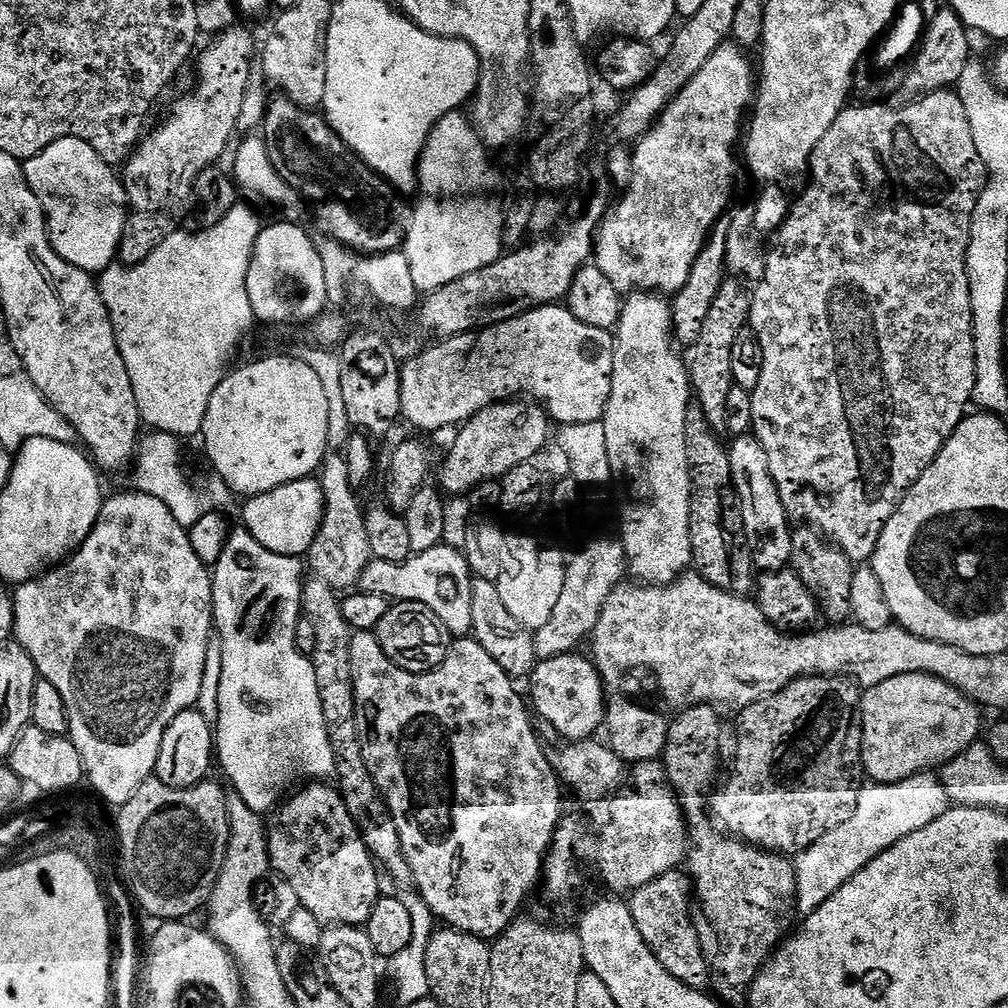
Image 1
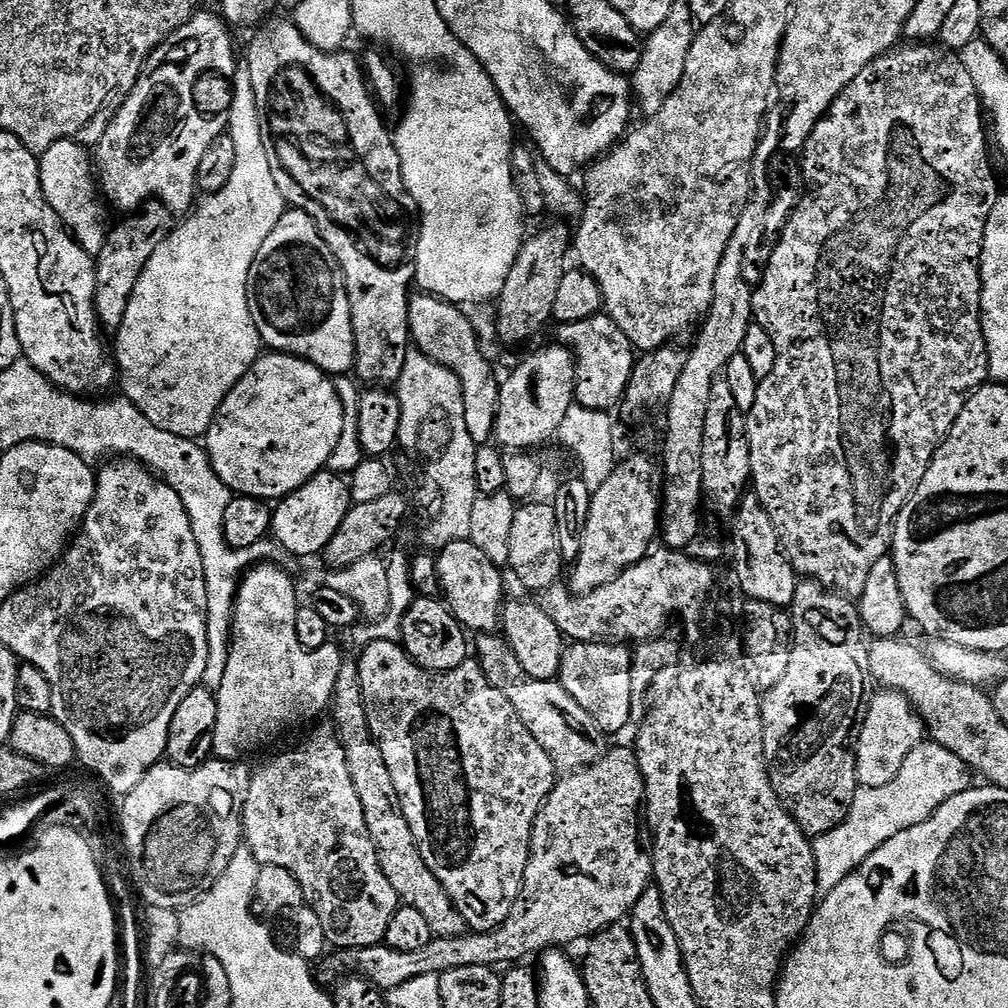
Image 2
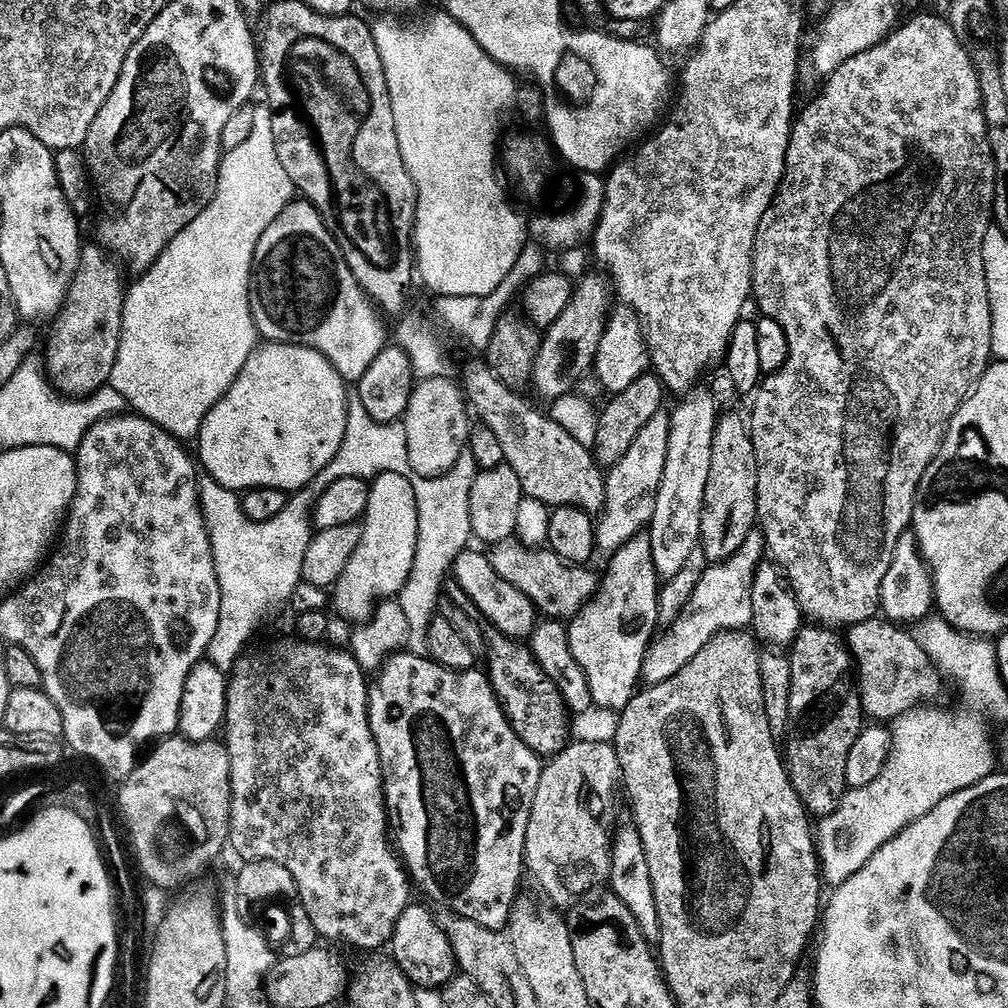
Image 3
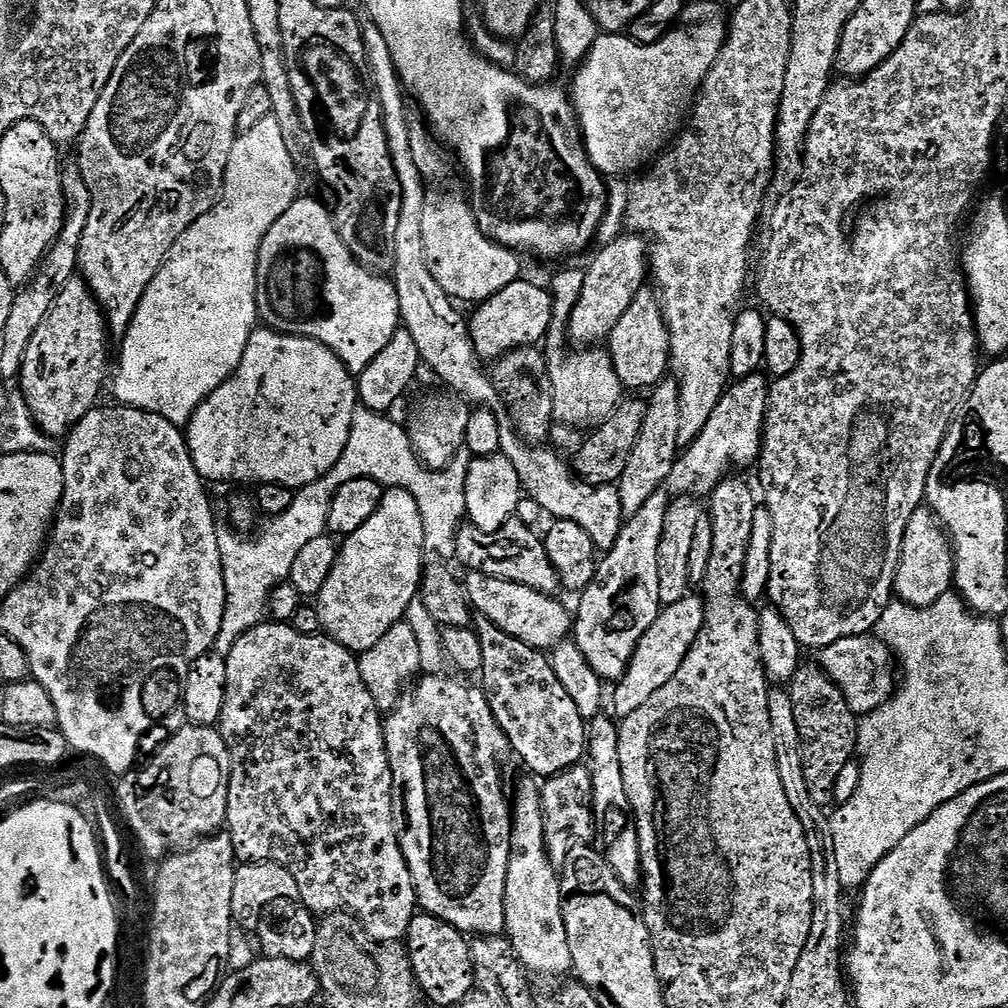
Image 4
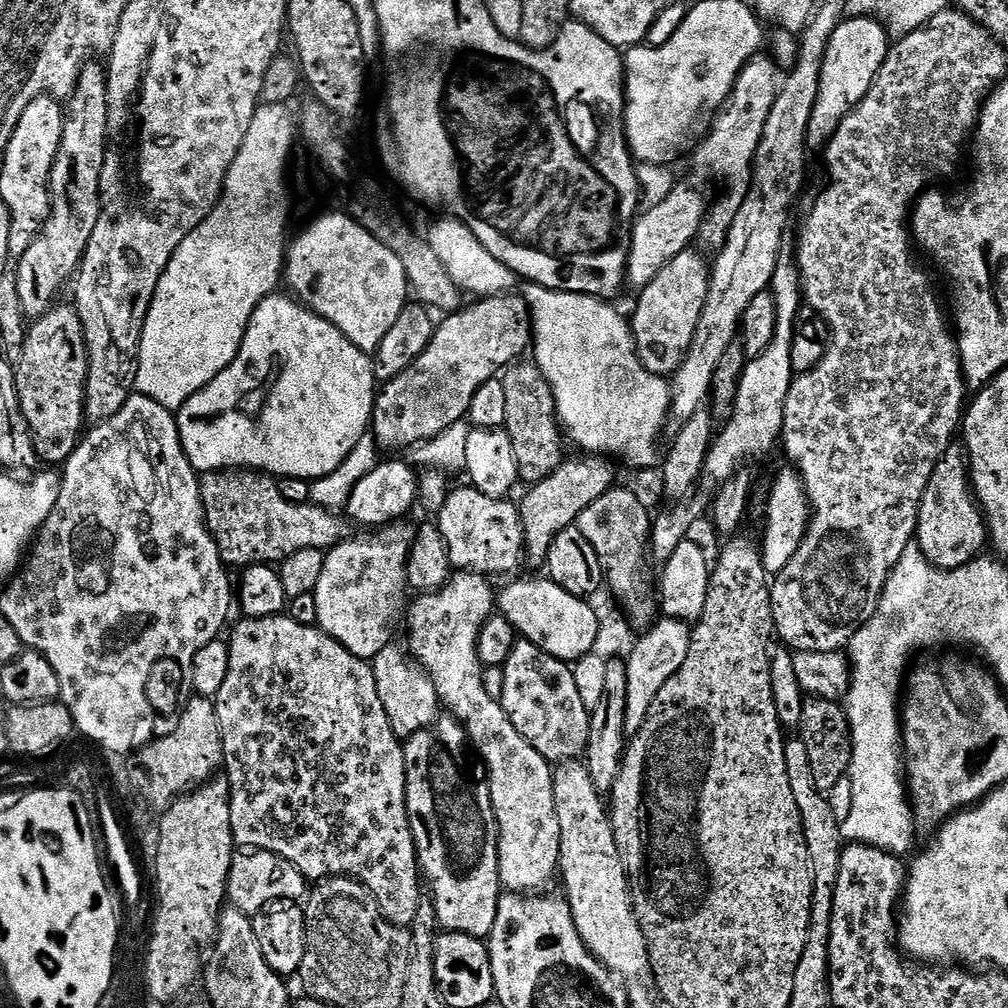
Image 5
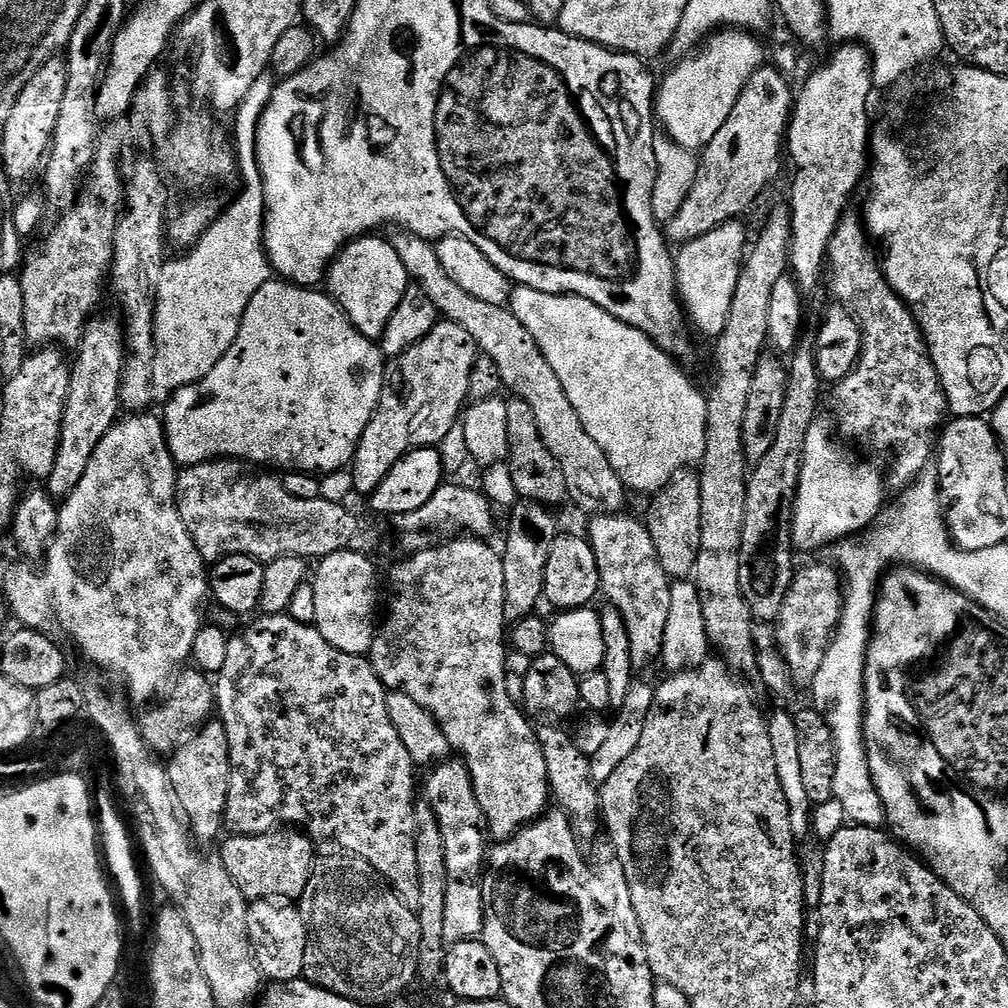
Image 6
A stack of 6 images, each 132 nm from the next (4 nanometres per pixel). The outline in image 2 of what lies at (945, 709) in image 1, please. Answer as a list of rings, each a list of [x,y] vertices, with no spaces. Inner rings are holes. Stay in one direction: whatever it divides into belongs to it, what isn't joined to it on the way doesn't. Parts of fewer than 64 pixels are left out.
[[[880,690],[876,697],[869,699],[866,704],[864,719],[858,729],[858,735],[854,745],[856,753],[856,779],[865,789],[881,788],[886,786],[898,774],[902,762],[908,757],[904,752],[904,744],[913,744],[915,748],[921,744],[926,736],[926,725],[920,719],[920,713],[916,711],[910,701],[900,692]]]

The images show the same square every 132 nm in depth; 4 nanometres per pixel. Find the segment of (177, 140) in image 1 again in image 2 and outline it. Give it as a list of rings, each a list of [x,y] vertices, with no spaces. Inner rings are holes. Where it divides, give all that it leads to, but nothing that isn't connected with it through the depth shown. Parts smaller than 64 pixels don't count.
[[[149,202],[143,209],[129,215],[120,225],[113,227],[105,238],[101,252],[94,256],[96,261],[96,318],[105,333],[114,334],[126,318],[126,306],[130,306],[130,294],[138,286],[146,262],[150,262],[154,250],[172,233],[174,214],[159,202]]]

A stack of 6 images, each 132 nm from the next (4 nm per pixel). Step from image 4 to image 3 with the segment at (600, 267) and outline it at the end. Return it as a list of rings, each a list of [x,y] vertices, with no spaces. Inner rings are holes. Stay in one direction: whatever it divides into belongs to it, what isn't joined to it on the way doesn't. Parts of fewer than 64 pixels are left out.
[[[588,274],[579,281],[578,287],[572,295],[570,306],[566,306],[566,310],[562,312],[562,318],[558,318],[558,322],[554,322],[543,333],[540,341],[540,353],[536,359],[536,365],[532,371],[530,381],[531,387],[536,387],[536,392],[545,402],[551,402],[569,395],[573,391],[572,388],[584,375],[593,371],[596,363],[596,355],[598,354],[598,346],[602,342],[602,334],[608,325],[610,315],[610,303],[608,304],[608,292],[610,296],[610,288],[604,285],[605,277],[603,275],[593,276]]]

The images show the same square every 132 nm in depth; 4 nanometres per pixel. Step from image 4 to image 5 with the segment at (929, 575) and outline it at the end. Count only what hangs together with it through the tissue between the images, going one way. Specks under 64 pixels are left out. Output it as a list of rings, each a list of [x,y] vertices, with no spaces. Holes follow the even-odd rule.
[[[954,442],[940,455],[938,466],[934,466],[934,474],[930,474],[916,519],[914,540],[931,564],[945,570],[968,564],[983,553],[980,551],[984,544],[986,548],[988,525],[974,499],[966,453],[959,443]]]

